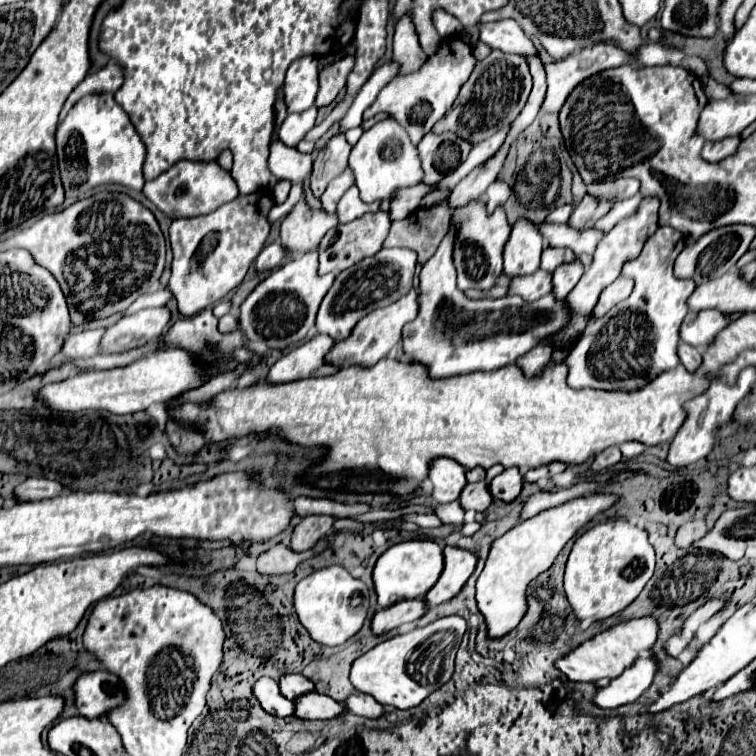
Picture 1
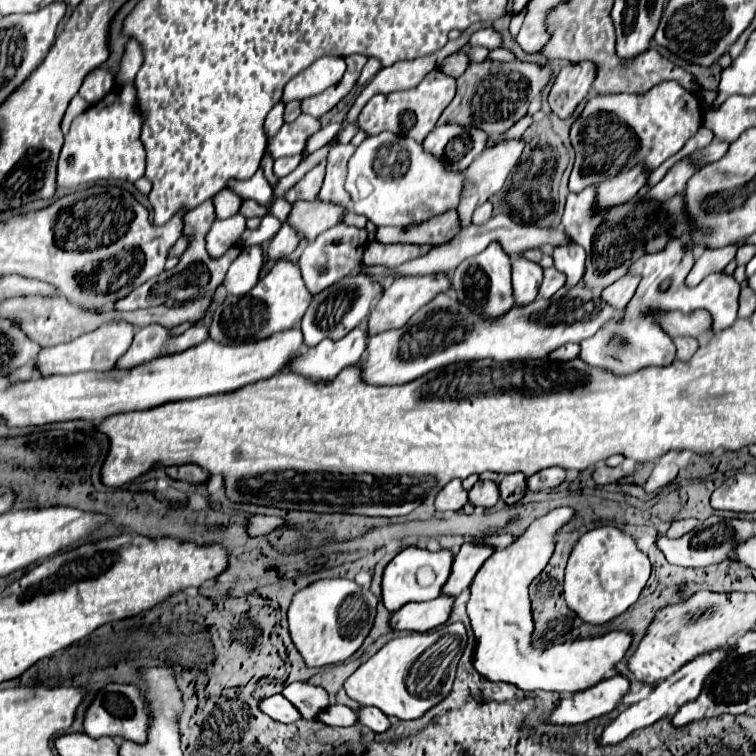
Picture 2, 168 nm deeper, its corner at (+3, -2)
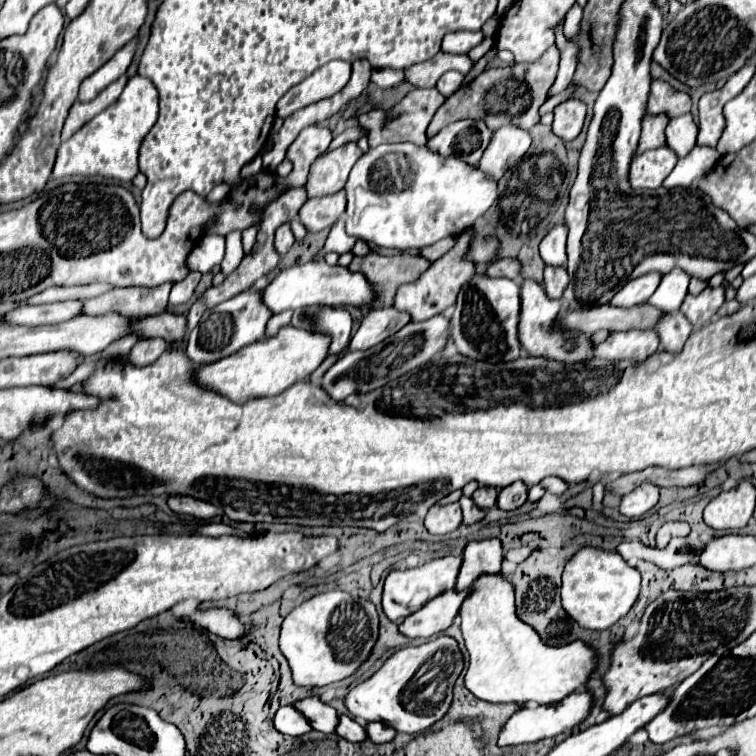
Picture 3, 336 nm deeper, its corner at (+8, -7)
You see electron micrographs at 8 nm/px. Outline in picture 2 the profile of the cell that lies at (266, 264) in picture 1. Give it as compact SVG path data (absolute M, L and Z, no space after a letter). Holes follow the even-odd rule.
M285 223L281 225L281 229L277 231L277 235L269 241L269 247L267 247L267 257L273 259L273 261L279 261L279 259L285 259L287 255L291 255L295 251L299 243L299 235L287 227Z

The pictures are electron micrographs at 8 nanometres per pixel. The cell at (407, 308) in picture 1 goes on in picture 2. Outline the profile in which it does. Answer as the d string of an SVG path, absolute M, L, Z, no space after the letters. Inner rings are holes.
M435 273L435 275L413 275L411 279L397 279L391 287L385 289L383 297L375 303L375 307L371 309L371 315L369 315L369 323L367 323L367 335L373 337L377 333L383 333L387 329L397 329L397 327L403 327L409 317L421 309L425 303L429 303L437 293L445 291L451 287L451 279L447 273Z

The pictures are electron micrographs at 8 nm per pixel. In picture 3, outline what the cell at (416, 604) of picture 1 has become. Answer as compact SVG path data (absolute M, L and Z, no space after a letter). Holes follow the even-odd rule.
M450 590L450 592L444 592L442 596L436 596L434 600L430 600L430 604L414 612L414 616L408 616L400 624L400 632L408 638L430 638L434 634L444 632L446 628L450 628L454 616L458 614L468 594L470 590L464 590L464 592Z

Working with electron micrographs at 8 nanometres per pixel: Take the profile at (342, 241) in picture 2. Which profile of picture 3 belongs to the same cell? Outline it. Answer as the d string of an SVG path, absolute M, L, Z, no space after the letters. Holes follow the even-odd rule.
M288 310L280 314L273 315L267 323L265 337L269 338L276 335L278 333L278 330L280 330L282 326L287 326L288 324L290 324L292 314L293 311Z

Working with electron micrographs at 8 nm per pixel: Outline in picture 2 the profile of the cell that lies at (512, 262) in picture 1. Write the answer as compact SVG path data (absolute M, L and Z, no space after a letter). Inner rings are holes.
M521 253L511 257L511 283L513 283L515 305L527 305L535 301L541 279L543 279L543 269L537 263L523 259Z

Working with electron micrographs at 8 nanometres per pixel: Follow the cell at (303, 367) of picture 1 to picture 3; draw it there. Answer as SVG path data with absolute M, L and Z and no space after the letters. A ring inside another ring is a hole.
M396 308L366 312L364 322L360 324L358 332L350 342L350 350L368 350L386 340L388 336L392 336L394 332L398 332L408 322L408 312L398 312Z

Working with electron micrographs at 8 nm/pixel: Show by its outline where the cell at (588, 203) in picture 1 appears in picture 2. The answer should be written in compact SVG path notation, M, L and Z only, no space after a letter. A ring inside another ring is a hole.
M637 165L625 173L619 173L611 179L599 183L595 187L597 189L595 213L607 211L611 207L631 201L639 193L639 189L645 185L645 181L647 181L647 173L645 173L643 165Z

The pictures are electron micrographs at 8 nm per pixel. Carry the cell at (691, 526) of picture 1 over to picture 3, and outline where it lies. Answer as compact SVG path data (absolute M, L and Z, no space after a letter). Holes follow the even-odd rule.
M666 522L656 534L656 548L666 548L666 544L676 536L688 536L690 526L686 522Z

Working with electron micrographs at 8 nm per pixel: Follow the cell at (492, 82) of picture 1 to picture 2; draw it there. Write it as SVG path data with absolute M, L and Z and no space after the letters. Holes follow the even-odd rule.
M489 59L483 63L469 63L467 71L457 79L455 99L443 111L437 125L457 123L463 127L479 127L489 137L497 137L527 113L529 103L541 93L549 77L549 69L539 67L537 63L499 63Z

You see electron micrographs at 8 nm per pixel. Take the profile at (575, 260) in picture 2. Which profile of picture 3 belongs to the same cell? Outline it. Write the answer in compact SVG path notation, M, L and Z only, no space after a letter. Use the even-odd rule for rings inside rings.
M560 220L544 236L544 240L540 244L540 256L546 264L552 264L552 266L566 264L566 236L568 236L568 228L566 228L564 220Z

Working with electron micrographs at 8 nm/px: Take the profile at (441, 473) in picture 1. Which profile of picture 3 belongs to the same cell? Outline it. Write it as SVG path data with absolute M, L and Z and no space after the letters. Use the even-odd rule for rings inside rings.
M446 504L446 506L432 506L424 518L424 526L434 536L444 536L454 532L462 524L462 510L460 504Z

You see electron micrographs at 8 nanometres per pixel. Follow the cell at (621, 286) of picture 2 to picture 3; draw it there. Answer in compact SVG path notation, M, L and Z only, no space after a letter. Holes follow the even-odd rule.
M648 272L640 278L630 280L614 298L612 298L612 306L620 306L620 308L632 308L636 304L644 304L654 290L658 288L662 280L662 274L658 272Z

